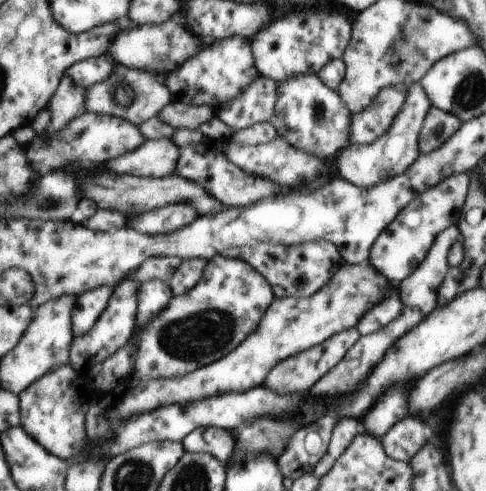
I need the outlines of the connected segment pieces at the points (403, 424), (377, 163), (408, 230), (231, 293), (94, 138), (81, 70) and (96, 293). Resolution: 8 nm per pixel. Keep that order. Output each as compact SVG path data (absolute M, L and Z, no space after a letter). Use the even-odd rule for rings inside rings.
M412 415L396 422L382 436L384 452L398 462L407 462L426 444L426 424Z
M413 82L408 87L406 100L404 100L400 112L394 118L392 128L389 128L382 138L378 138L372 144L350 143L346 148L340 150L334 159L338 176L347 180L350 184L354 184L354 186L372 188L380 182L390 180L393 176L404 174L408 166L414 164L419 155L419 134L432 104L420 82Z
M460 173L442 179L428 188L410 204L378 235L369 252L369 262L394 284L412 275L418 264L426 258L440 231L458 224L469 191L470 174Z
M216 255L214 258L207 258L207 262L203 278L187 295L173 294L168 302L170 306L166 306L160 316L156 316L150 324L146 324L144 330L138 330L134 336L131 336L138 342L133 379L176 378L198 371L199 368L215 363L229 352L235 351L236 347L239 347L262 322L263 315L275 299L267 278L257 269L252 268L247 261L240 259Z
M86 111L82 116L76 116L74 120L70 120L54 136L36 135L32 142L27 144L27 154L28 160L32 160L32 168L44 176L53 169L65 169L70 164L92 166L92 164L102 164L102 162L114 160L118 156L126 156L128 152L134 152L136 148L140 148L140 144L144 144L144 140L146 138L143 133L131 121ZM64 154L66 154L66 166L64 166Z
M107 55L81 60L68 68L64 78L70 76L76 86L89 87L105 84L116 65L112 56Z
M94 288L78 295L71 318L71 329L76 338L82 338L95 327L100 315L106 310L114 289Z

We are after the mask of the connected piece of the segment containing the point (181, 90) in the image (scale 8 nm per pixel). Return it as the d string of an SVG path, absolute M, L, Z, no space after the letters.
M236 35L204 46L200 52L196 52L196 56L180 64L176 72L165 76L164 84L170 89L173 100L190 106L210 106L217 110L229 101L238 99L259 76L250 40Z

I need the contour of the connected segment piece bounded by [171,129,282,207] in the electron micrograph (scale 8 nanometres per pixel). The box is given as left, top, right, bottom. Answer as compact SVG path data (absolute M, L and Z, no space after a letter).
M176 129L171 141L180 150L178 166L173 174L184 176L186 180L194 180L196 184L202 184L216 200L223 201L228 207L247 207L282 192L282 188L278 188L267 177L252 176L251 173L244 172L239 165L228 160L213 137L206 137L199 130Z

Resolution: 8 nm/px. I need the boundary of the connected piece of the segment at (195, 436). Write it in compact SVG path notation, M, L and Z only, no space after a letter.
M214 426L196 428L182 442L186 452L208 453L217 457L224 464L230 459L235 444L231 432Z

